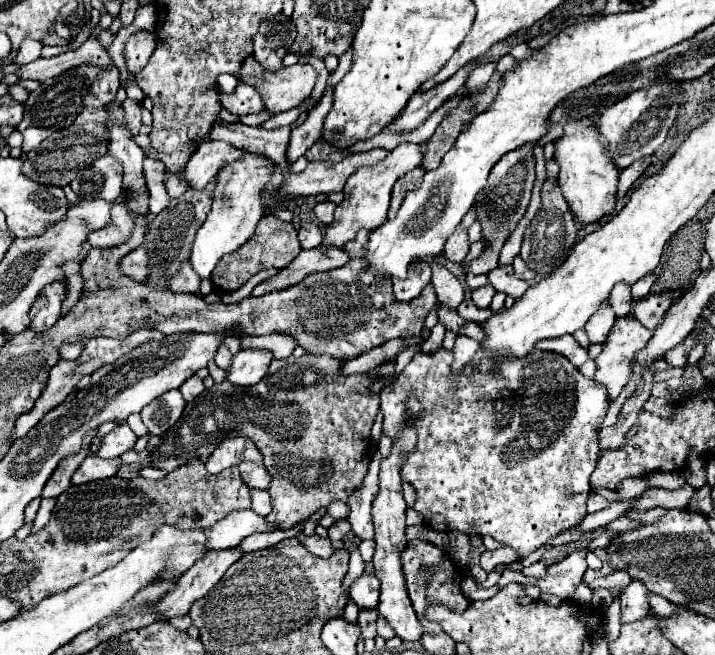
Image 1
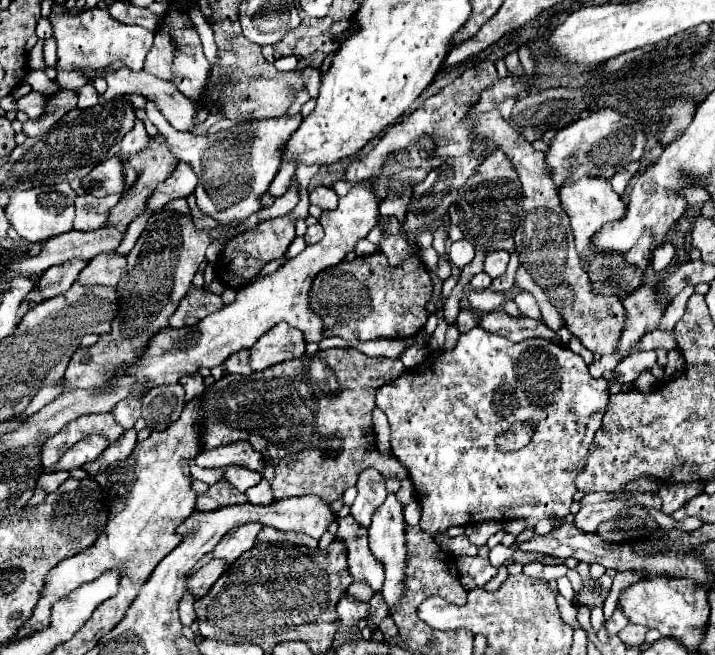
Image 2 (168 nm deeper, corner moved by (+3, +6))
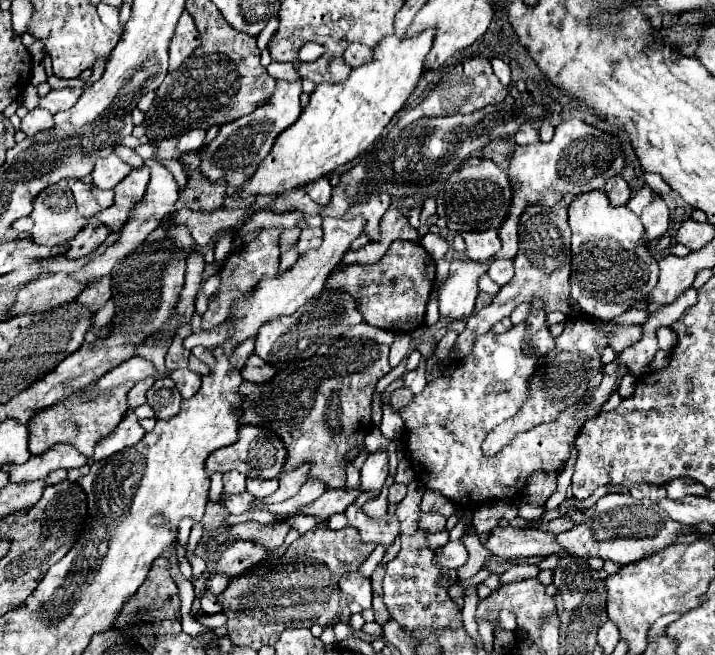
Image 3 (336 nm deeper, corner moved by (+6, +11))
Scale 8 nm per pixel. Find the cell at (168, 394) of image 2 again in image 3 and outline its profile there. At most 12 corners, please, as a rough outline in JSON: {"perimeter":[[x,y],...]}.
{"perimeter":[[170,376],[154,382],[146,404],[156,420],[180,412],[182,396]]}

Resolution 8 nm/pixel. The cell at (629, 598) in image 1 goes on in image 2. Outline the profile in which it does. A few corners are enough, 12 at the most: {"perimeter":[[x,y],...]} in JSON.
{"perimeter":[[617,607],[607,621],[607,635],[617,635],[629,621]]}

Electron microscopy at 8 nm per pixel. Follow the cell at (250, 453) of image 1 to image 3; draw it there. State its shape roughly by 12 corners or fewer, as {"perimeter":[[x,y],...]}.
{"perimeter":[[242,426],[238,440],[206,460],[208,474],[238,470],[276,478],[286,450],[266,428]]}

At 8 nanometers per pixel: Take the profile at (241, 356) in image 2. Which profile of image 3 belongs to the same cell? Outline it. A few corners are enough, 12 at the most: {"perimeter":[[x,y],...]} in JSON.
{"perimeter":[[256,354],[248,358],[242,376],[262,384],[274,376],[274,368]]}

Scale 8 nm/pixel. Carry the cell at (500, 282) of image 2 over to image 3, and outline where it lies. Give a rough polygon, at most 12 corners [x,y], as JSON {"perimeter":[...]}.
{"perimeter":[[494,260],[488,270],[490,278],[504,286],[514,276],[510,260]]}

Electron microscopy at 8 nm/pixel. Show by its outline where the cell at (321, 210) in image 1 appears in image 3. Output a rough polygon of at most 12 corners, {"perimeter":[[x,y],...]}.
{"perimeter":[[328,178],[314,180],[306,192],[316,204],[326,206],[332,196]]}

